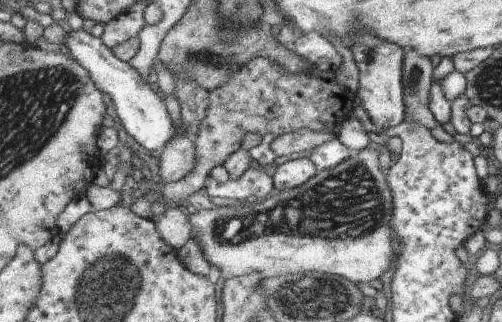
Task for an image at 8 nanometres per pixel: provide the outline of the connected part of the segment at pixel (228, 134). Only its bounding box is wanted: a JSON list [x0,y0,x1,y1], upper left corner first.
[128,58,355,219]

